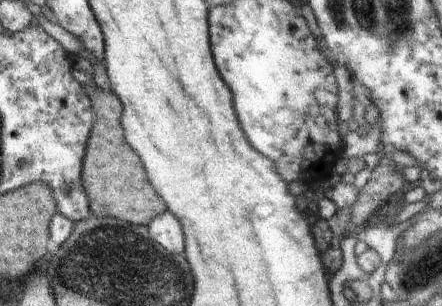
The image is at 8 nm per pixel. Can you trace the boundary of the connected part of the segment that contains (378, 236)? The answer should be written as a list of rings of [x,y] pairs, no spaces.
[[[416,216],[410,219],[398,223],[391,227],[390,229],[382,229],[382,227],[365,227],[358,233],[357,239],[365,242],[370,248],[373,248],[378,252],[382,263],[388,264],[395,255],[395,245],[398,236],[406,231],[412,223],[414,223]]]

